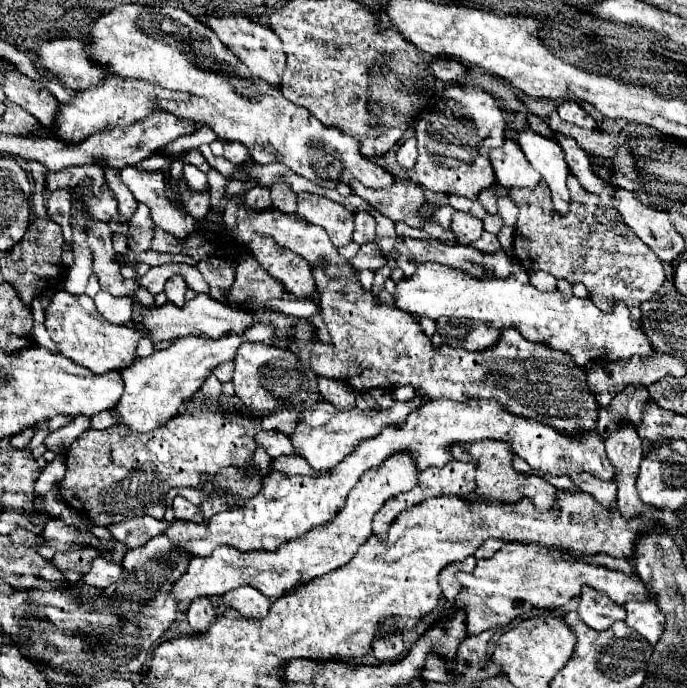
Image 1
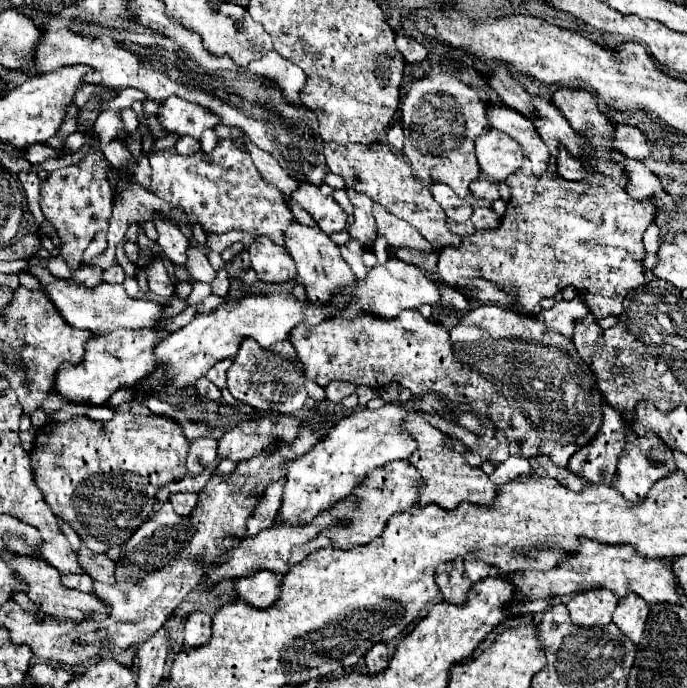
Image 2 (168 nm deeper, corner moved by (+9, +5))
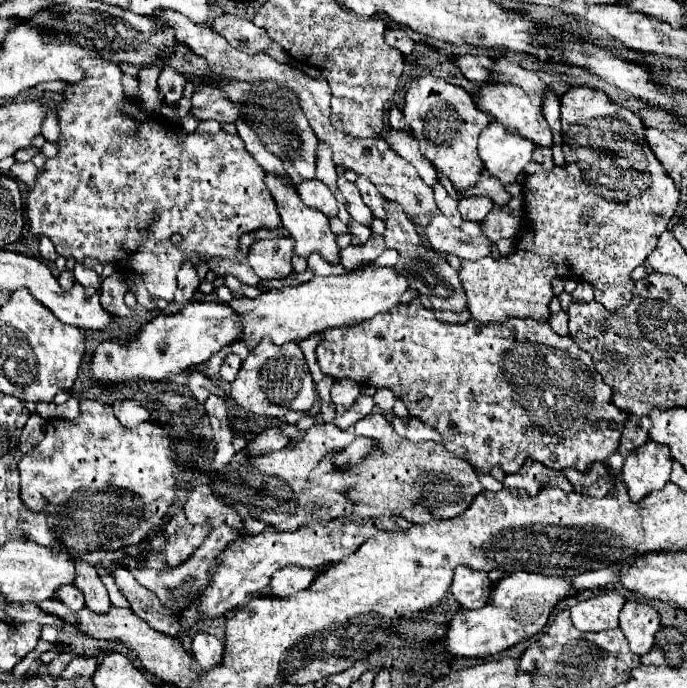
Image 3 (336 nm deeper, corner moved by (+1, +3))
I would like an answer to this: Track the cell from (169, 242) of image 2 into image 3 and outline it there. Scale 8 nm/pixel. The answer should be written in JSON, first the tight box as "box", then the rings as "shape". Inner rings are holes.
{"box":[174,263,198,305],"shape":[[[184,263],[180,273],[178,273],[178,289],[176,289],[176,297],[174,297],[174,303],[182,305],[182,303],[188,303],[194,293],[198,291],[198,275],[196,275],[196,269],[192,267],[192,263]]]}

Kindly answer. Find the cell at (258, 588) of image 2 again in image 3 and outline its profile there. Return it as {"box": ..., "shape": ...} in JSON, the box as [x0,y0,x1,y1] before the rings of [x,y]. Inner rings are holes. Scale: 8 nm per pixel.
{"box":[270,565,326,597],"shape":[[[326,565],[322,567],[284,567],[280,571],[276,571],[276,575],[270,581],[270,587],[274,589],[274,595],[278,597],[286,597],[290,593],[298,593],[302,589],[308,589],[310,583],[322,573],[326,571]]]}

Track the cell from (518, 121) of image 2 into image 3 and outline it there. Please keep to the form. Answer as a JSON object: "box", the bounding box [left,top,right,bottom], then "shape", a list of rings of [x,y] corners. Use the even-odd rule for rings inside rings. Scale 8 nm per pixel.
{"box":[476,81,552,147],"shape":[[[490,81],[490,83],[486,83],[478,89],[476,105],[480,107],[480,111],[490,113],[494,119],[502,121],[508,129],[516,129],[520,135],[534,141],[536,145],[552,147],[552,133],[550,133],[550,127],[548,127],[546,119],[542,117],[540,109],[536,105],[532,105],[528,95],[518,85],[506,83],[506,81]]]}

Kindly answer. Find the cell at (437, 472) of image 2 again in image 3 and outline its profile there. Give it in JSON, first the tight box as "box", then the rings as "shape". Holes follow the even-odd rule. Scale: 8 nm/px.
{"box":[210,413,482,535],"shape":[[[372,413],[348,429],[340,429],[334,421],[314,425],[292,449],[264,451],[260,455],[244,455],[238,451],[228,467],[216,471],[210,465],[210,487],[214,495],[230,505],[244,521],[244,529],[258,535],[266,527],[276,527],[276,531],[296,531],[304,523],[326,523],[336,517],[402,517],[410,523],[428,523],[432,519],[452,519],[464,513],[472,499],[482,493],[482,485],[476,471],[464,461],[444,449],[434,441],[412,443],[402,439],[392,423],[380,415]],[[354,437],[368,437],[380,447],[380,455],[368,455],[364,463],[348,471],[332,471],[326,477],[312,479],[312,469],[326,459],[330,453],[344,451]]]}

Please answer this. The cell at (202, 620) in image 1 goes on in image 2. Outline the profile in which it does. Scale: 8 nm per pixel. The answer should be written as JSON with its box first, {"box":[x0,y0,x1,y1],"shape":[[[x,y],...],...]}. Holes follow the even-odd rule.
{"box":[184,613,212,647],"shape":[[[190,613],[186,617],[186,627],[184,627],[184,643],[188,647],[200,647],[210,639],[210,625],[212,617],[208,613]]]}

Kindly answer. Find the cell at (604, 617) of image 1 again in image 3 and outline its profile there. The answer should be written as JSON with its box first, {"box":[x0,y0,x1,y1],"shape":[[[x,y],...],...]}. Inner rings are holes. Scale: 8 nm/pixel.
{"box":[572,593,624,631],"shape":[[[604,593],[586,601],[576,603],[572,613],[572,623],[580,631],[602,631],[618,627],[618,613],[624,605],[624,597],[618,593]]]}

